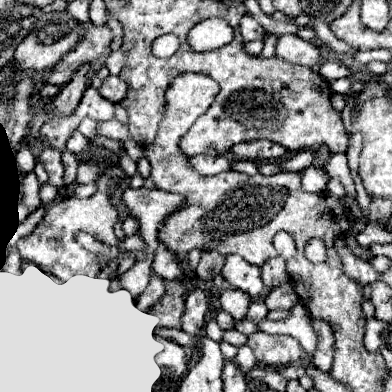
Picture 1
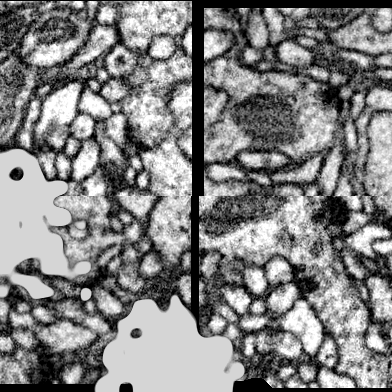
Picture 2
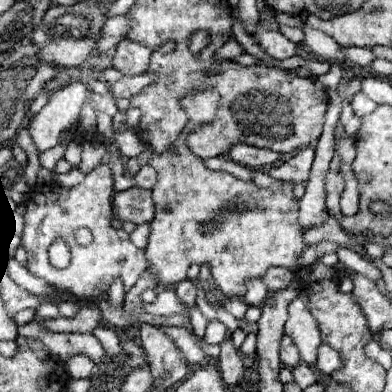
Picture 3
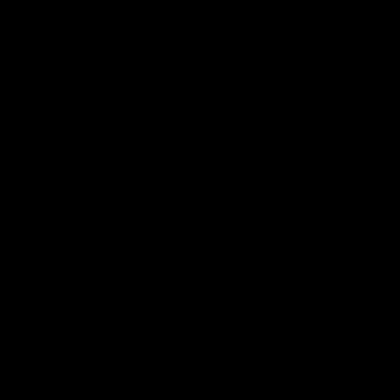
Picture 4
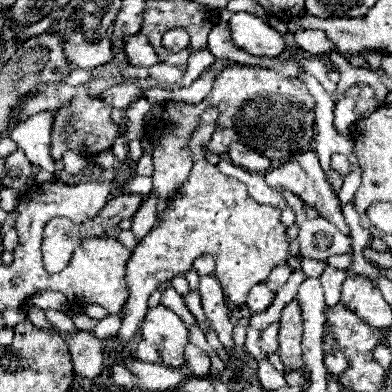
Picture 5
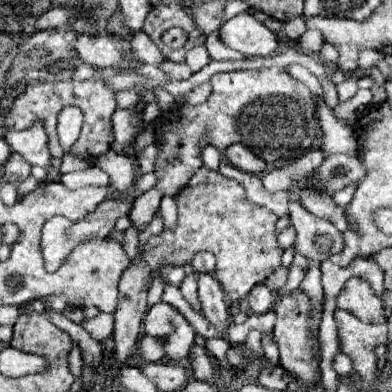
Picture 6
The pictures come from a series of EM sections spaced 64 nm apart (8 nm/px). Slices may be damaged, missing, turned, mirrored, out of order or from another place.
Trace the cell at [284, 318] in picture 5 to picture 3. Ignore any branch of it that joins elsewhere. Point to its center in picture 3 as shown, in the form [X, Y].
[289, 354]

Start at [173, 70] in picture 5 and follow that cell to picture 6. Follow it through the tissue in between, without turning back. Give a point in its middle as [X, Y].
[177, 71]

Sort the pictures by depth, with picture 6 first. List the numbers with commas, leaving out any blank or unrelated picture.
6, 5, 3, 2, 1

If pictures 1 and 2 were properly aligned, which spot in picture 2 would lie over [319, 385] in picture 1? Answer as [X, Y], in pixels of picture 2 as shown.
[322, 380]

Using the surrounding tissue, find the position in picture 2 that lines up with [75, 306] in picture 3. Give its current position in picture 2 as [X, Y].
[69, 298]

